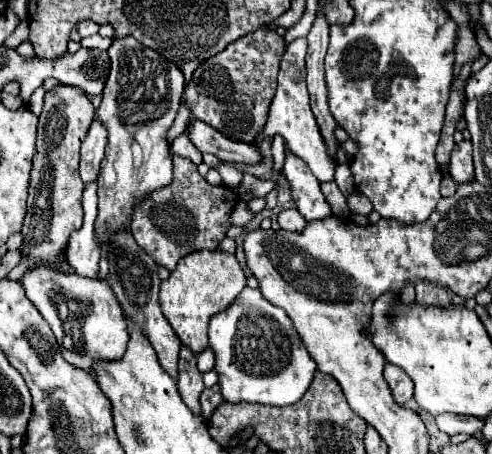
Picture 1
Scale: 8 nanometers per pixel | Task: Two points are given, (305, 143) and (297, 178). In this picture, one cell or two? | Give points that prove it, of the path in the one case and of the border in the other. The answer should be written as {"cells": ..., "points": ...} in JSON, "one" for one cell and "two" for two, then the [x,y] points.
{"cells":"two","points":[[287,150],[302,159],[321,182]]}

